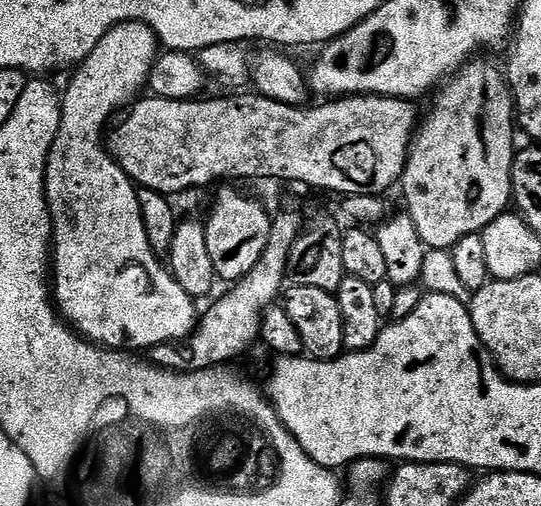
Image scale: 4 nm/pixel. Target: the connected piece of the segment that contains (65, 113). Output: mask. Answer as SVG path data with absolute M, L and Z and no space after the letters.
M129 20L108 30L108 34L96 42L96 50L77 65L70 85L66 92L64 88L61 93L60 130L46 160L46 201L54 220L52 299L65 323L83 340L103 348L151 350L160 344L182 342L194 332L200 319L199 309L194 309L195 297L188 295L184 286L176 282L169 267L148 242L144 218L140 214L139 189L104 147L104 133L111 123L110 115L117 108L125 109L139 99L138 91L149 85L150 72L159 55L158 35L139 20Z

